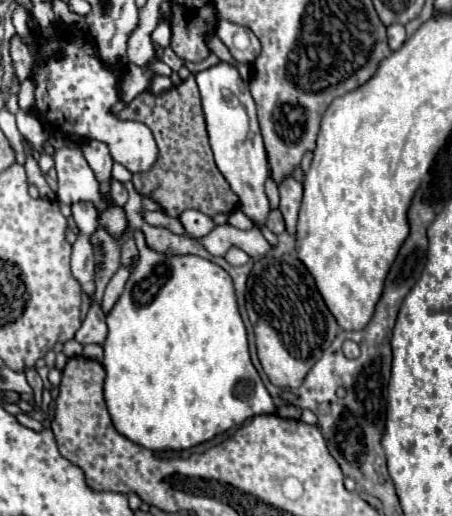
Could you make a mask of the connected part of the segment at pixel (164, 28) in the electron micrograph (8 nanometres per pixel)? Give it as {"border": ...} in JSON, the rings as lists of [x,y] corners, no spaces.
{"border":[[[161,23],[161,27],[157,27],[157,29],[151,33],[151,39],[153,39],[155,43],[159,43],[161,47],[169,47],[169,37],[171,37],[171,35],[169,35],[169,33],[171,33],[169,29],[171,29],[171,27],[169,27],[167,23]]]}

